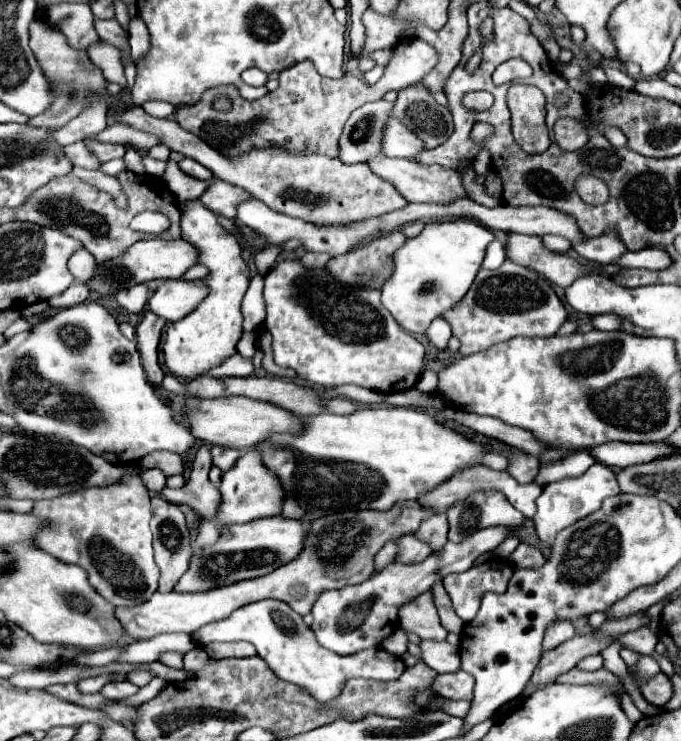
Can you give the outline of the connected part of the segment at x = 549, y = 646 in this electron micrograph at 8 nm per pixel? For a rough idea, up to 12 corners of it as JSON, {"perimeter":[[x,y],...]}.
{"perimeter":[[565,620],[555,622],[543,640],[545,650],[575,636],[575,628]]}

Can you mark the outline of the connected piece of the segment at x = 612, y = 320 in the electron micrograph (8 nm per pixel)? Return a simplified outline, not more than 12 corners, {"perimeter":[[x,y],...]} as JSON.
{"perimeter":[[613,314],[589,318],[597,330],[619,330],[621,318]]}

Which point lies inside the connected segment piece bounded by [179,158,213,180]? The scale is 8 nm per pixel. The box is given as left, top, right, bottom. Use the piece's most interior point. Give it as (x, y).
(191, 167)

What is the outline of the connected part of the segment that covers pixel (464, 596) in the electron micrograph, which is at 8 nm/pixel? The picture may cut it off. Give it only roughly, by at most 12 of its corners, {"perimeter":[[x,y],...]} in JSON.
{"perimeter":[[509,562],[443,578],[457,616],[473,620],[485,592],[505,592]]}

